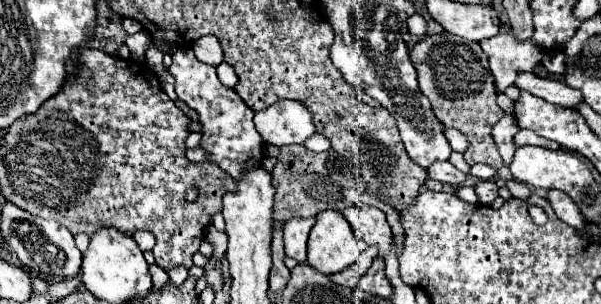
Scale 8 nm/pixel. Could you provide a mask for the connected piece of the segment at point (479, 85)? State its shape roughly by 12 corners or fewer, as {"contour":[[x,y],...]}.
{"contour":[[419,39],[409,57],[437,119],[469,139],[465,161],[503,167],[505,115],[479,43]]}

